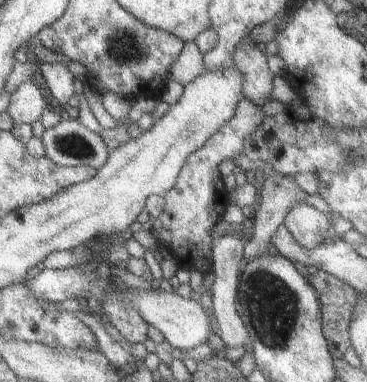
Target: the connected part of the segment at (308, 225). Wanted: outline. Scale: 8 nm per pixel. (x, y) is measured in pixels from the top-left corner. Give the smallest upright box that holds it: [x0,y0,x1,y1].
[283,204,331,248]

